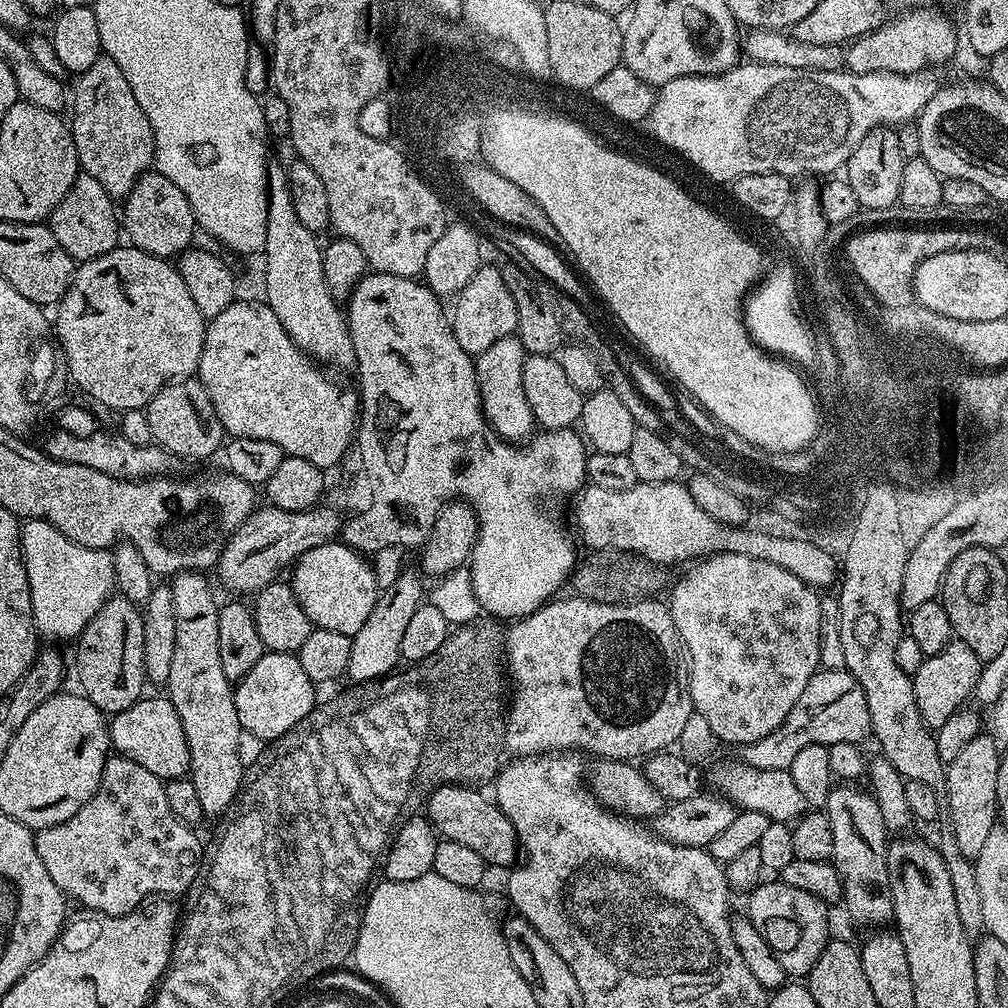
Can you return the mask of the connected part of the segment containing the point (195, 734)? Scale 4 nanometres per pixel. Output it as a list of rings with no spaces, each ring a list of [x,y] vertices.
[[[177,572],[171,577],[174,594],[174,662],[166,685],[168,700],[182,718],[186,746],[190,746],[188,776],[194,782],[205,817],[223,817],[236,803],[245,783],[246,765],[238,758],[241,734],[238,710],[234,710],[234,684],[222,671],[218,655],[220,604],[212,597],[209,577],[202,572]]]

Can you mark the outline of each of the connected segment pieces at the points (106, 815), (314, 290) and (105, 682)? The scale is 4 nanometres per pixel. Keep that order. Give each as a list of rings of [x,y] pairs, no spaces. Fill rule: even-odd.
[[[119,754],[109,755],[102,770],[102,782],[98,782],[98,790],[90,802],[86,802],[74,818],[66,818],[66,822],[41,828],[35,833],[38,858],[42,858],[50,878],[54,878],[65,897],[76,899],[80,906],[93,912],[124,916],[136,911],[149,898],[165,894],[176,898],[179,892],[180,895],[187,893],[202,872],[200,840],[189,825],[174,818],[170,802],[166,802],[164,786],[165,781],[138,766],[138,762],[130,762],[130,758]]]
[[[269,163],[266,242],[262,253],[263,299],[270,310],[278,314],[278,322],[282,322],[286,334],[290,334],[292,341],[303,350],[305,356],[321,365],[333,364],[336,368],[351,369],[356,363],[356,355],[348,333],[348,322],[341,305],[326,286],[326,274],[322,266],[324,253],[321,241],[316,240],[319,240],[317,233],[306,230],[294,210],[287,167],[283,163]]]
[[[119,594],[109,596],[108,601],[90,618],[90,622],[80,631],[75,641],[76,647],[76,680],[79,691],[98,710],[105,714],[115,714],[137,704],[145,695],[144,684],[144,618],[141,609]]]

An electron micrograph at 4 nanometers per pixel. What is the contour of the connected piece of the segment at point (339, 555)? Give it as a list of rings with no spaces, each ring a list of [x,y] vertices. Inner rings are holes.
[[[333,542],[314,546],[314,550],[306,550],[300,555],[291,569],[292,577],[290,583],[302,610],[306,612],[306,618],[317,628],[326,630],[338,630],[338,634],[356,636],[358,630],[362,630],[362,622],[370,618],[370,610],[374,610],[374,602],[378,595],[376,588],[376,576],[372,573],[372,568],[367,564],[365,557],[361,553],[354,551],[350,546],[343,542]]]

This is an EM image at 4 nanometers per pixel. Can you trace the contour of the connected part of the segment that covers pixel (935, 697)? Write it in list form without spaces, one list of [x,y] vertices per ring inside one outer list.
[[[952,639],[946,650],[938,650],[938,654],[925,656],[922,666],[911,673],[914,686],[914,702],[918,702],[918,714],[922,714],[922,722],[929,730],[935,730],[950,722],[950,718],[973,699],[976,683],[980,677],[982,661],[966,642]]]

